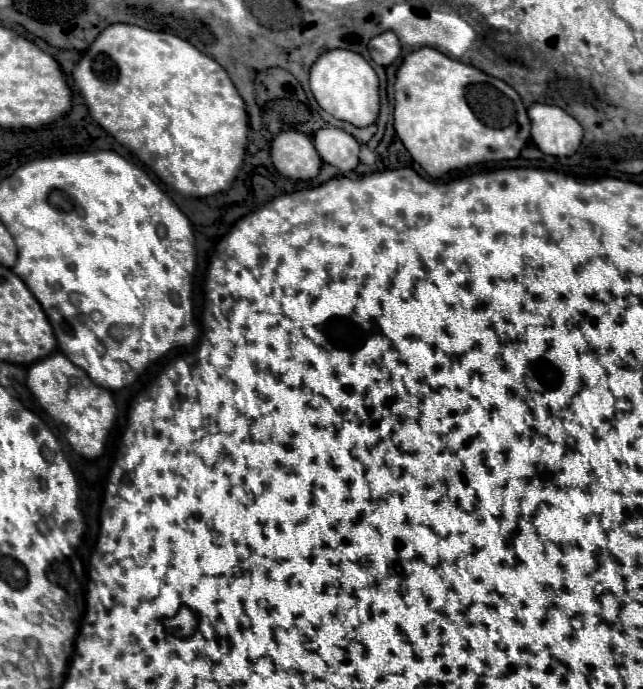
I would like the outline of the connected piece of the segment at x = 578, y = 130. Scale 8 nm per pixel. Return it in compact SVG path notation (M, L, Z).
M534 104L528 110L532 120L532 140L550 156L572 156L582 142L582 126L558 106Z

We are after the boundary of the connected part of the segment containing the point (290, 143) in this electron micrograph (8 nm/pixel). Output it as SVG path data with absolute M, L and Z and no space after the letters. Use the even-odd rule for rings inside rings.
M286 130L272 140L272 164L286 178L312 180L318 176L322 160L310 136Z

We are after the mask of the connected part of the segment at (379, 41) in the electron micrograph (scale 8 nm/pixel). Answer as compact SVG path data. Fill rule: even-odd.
M384 32L380 36L374 36L368 42L368 50L370 50L370 56L376 64L390 66L400 54L400 42L394 32Z

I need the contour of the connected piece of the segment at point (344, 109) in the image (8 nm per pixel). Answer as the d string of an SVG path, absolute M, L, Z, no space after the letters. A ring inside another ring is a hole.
M340 48L324 52L310 68L310 90L320 108L338 120L350 122L354 126L370 126L378 118L378 76L374 68L356 52Z

